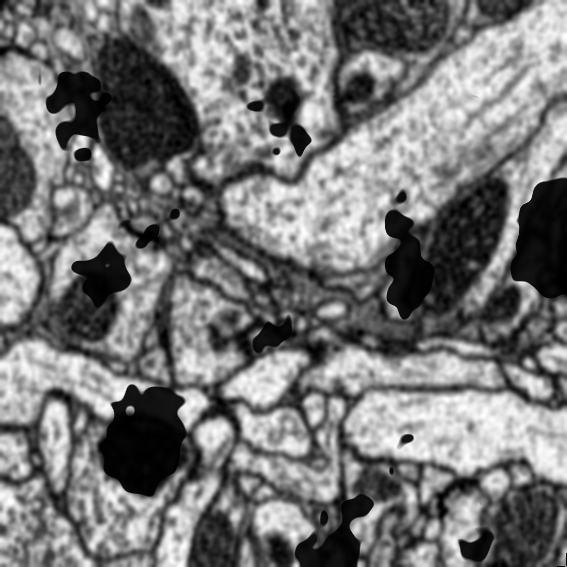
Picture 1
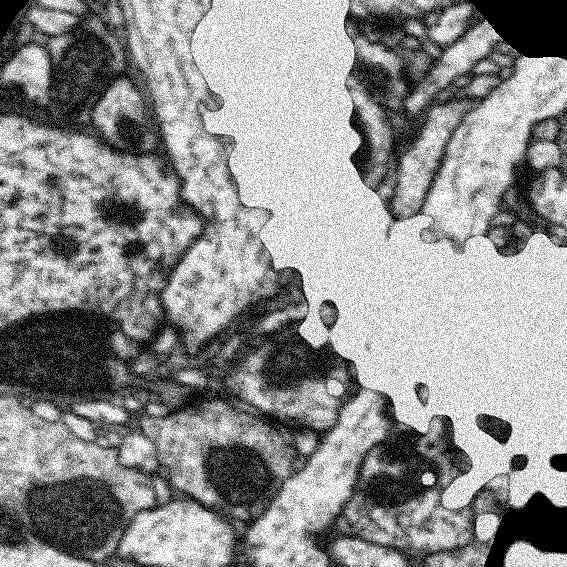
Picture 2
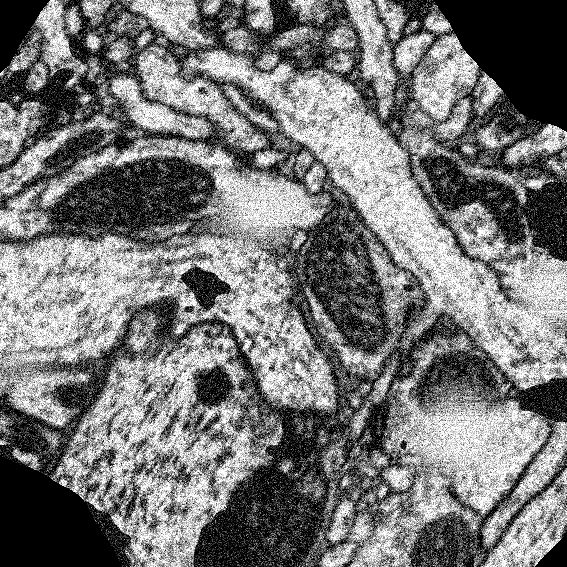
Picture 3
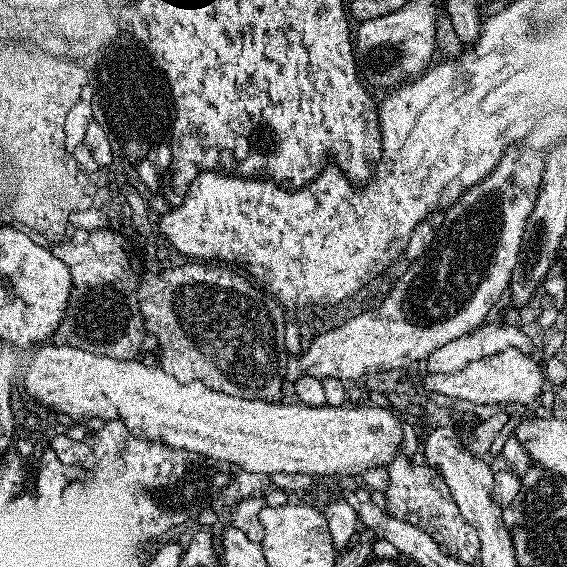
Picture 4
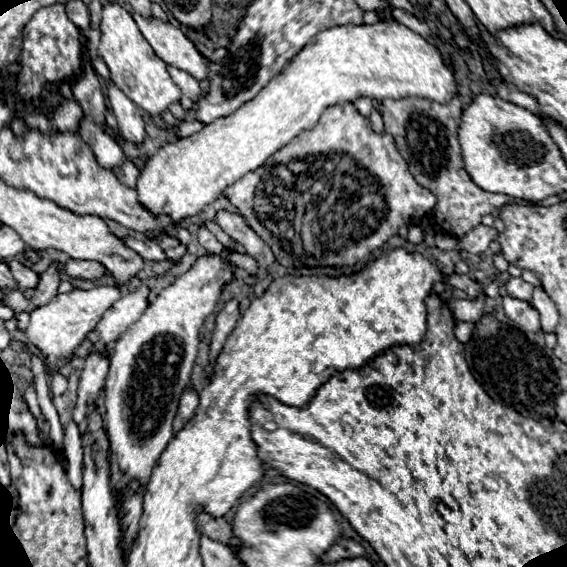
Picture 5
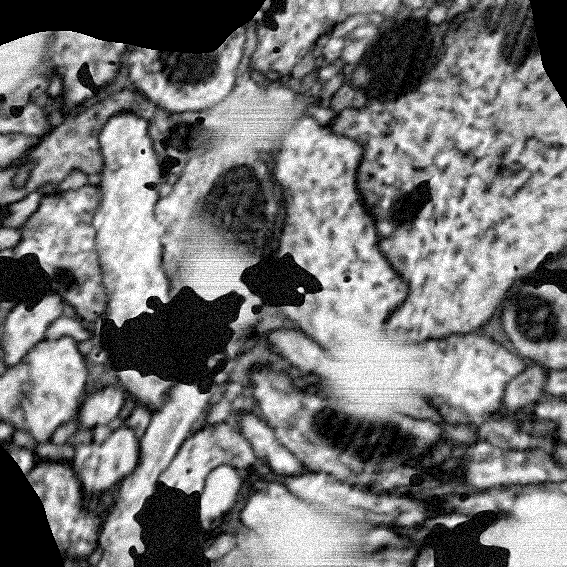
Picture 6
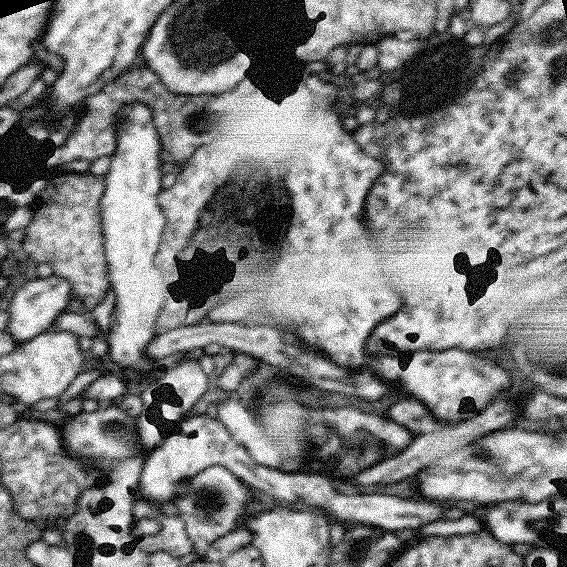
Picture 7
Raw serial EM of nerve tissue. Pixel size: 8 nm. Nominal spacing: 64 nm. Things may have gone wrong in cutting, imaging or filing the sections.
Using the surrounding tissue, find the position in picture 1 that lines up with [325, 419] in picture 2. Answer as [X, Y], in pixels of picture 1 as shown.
[181, 372]

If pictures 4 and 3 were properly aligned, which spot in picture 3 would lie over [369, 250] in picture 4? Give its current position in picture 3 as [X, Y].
[204, 254]

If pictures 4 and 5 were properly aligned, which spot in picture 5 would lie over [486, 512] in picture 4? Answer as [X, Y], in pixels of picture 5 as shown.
[12, 210]

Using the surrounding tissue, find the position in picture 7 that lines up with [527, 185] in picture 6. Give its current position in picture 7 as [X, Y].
[541, 216]

